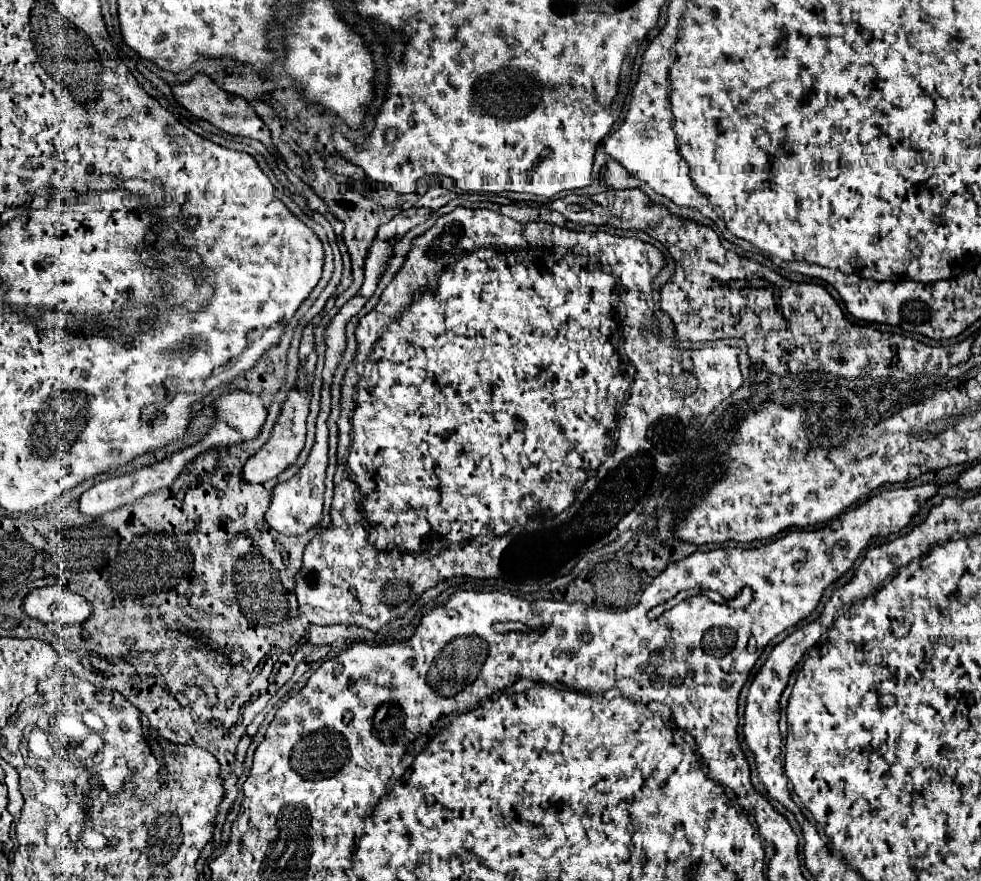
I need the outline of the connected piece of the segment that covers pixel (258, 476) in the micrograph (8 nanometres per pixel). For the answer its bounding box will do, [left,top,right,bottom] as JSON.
[244,328,318,484]

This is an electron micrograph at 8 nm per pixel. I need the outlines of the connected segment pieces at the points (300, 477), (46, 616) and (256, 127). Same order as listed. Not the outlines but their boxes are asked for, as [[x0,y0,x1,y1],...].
[[266,374,334,536],[22,586,92,624],[172,74,268,146]]

